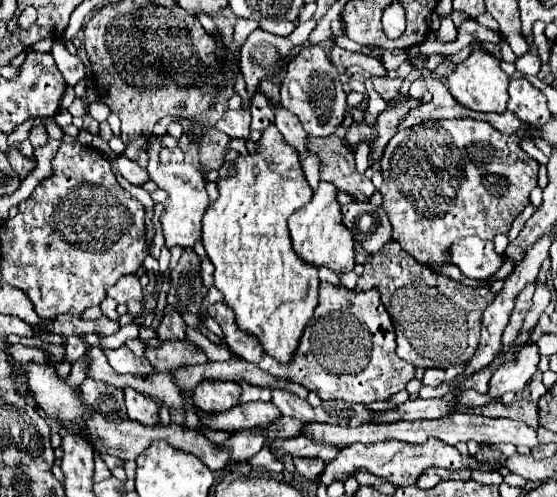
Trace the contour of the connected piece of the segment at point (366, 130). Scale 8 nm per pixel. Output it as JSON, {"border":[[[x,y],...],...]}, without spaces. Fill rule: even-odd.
{"border":[[[405,97],[403,101],[395,103],[393,107],[387,107],[383,113],[377,115],[373,125],[367,125],[365,121],[353,121],[353,125],[347,129],[343,143],[347,149],[355,151],[361,141],[369,145],[371,151],[371,163],[377,163],[383,155],[385,145],[391,141],[391,137],[397,133],[397,127],[409,113],[409,109],[421,105],[421,97]]]}

